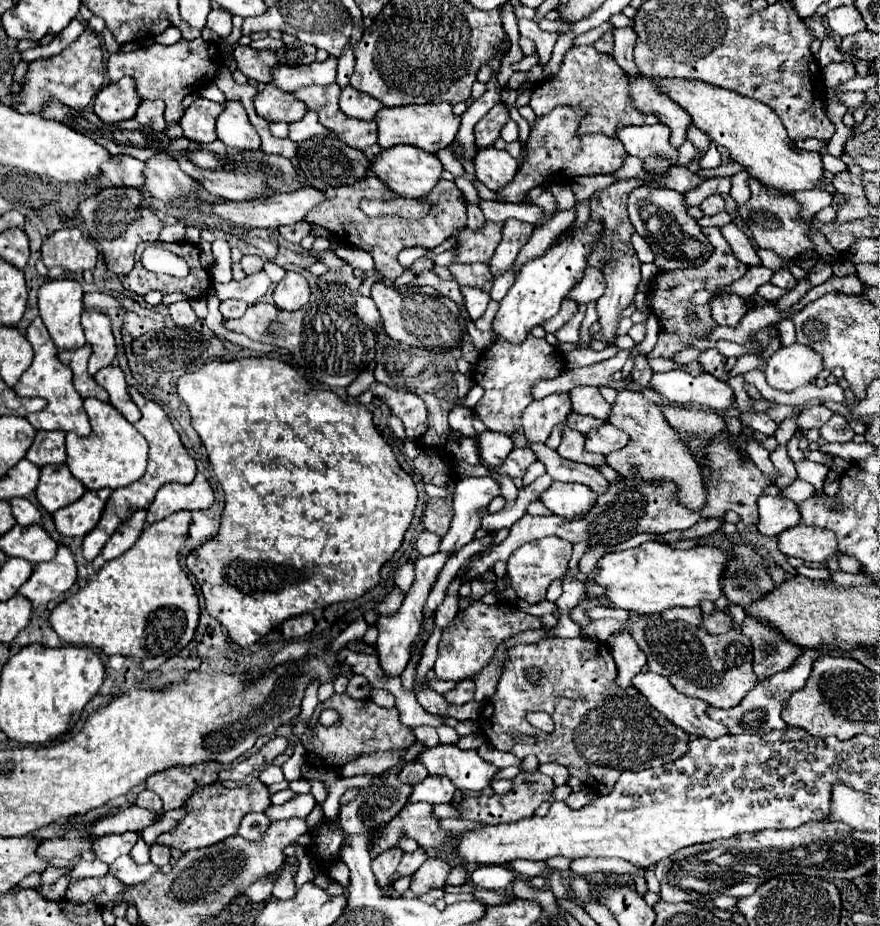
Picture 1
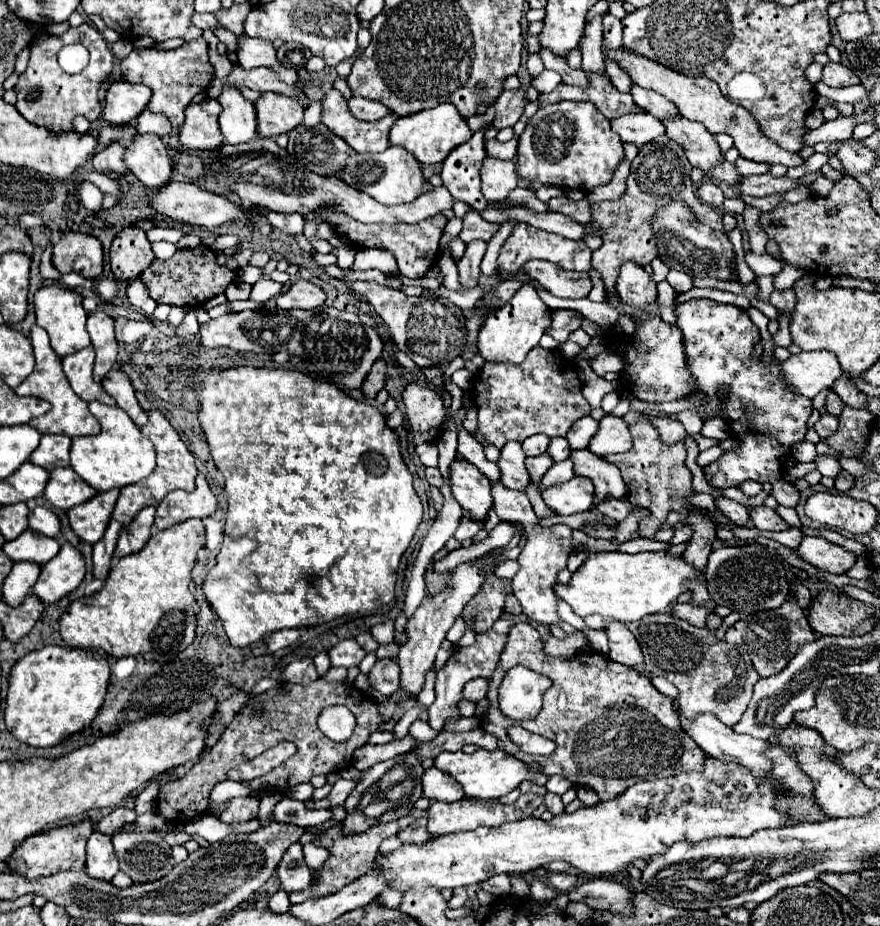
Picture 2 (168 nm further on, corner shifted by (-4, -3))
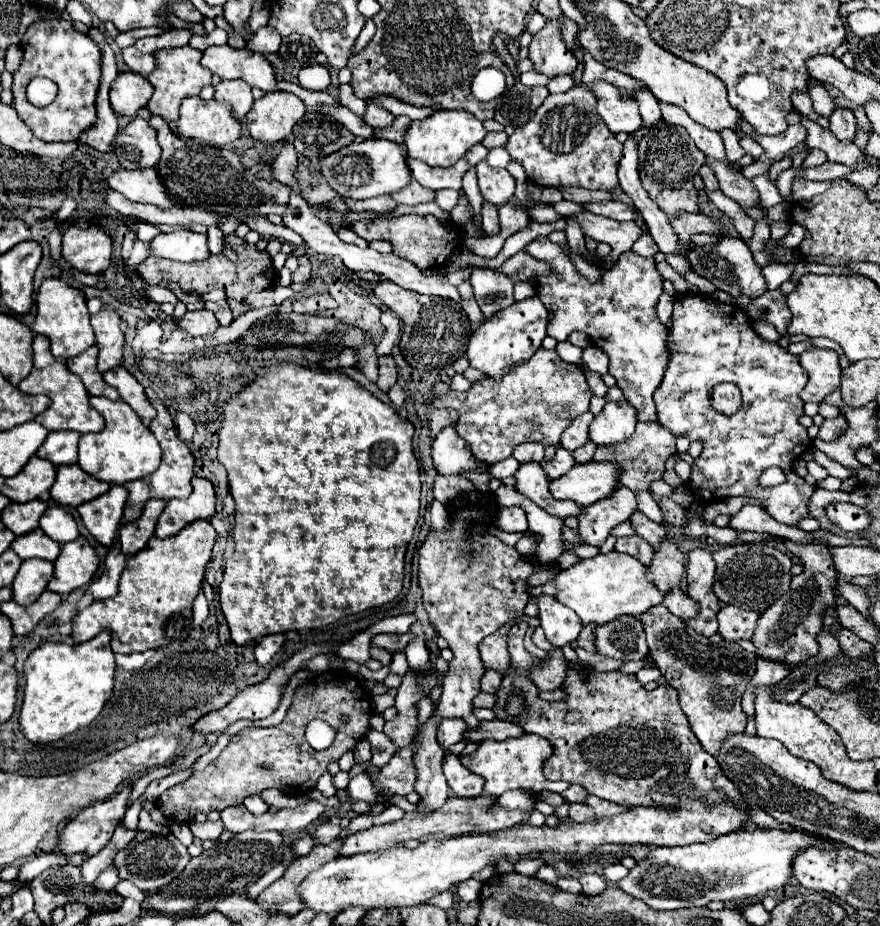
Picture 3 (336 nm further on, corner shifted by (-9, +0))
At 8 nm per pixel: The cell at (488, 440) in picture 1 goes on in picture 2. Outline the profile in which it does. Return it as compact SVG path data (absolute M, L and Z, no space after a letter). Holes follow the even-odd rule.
M510 441L504 445L504 449L500 451L500 461L498 467L502 471L502 483L510 489L516 491L526 491L528 483L530 483L530 473L526 471L524 465L526 455L522 453L522 447L518 441Z

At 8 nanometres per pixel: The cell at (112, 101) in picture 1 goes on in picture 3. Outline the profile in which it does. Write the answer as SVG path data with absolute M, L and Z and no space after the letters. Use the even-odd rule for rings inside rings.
M123 72L111 84L111 106L119 116L137 116L151 98L151 82L135 72Z

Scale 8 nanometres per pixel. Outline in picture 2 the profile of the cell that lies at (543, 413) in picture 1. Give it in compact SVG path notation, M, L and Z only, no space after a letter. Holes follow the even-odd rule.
M530 435L526 441L522 441L522 451L524 451L524 455L540 455L540 453L544 453L546 451L546 447L548 447L548 437L546 435Z

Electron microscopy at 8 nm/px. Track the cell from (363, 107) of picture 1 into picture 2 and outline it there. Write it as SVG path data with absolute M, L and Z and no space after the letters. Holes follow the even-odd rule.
M352 97L348 101L348 107L352 115L360 121L378 121L390 113L382 103L374 103L370 99L358 99L358 97Z

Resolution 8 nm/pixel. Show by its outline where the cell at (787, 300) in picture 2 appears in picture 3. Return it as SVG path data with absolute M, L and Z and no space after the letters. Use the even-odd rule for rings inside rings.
M769 290L763 296L755 298L745 308L745 312L753 320L763 318L763 320L771 322L781 336L787 334L787 324L791 320L791 312L787 308L787 296L781 290Z

